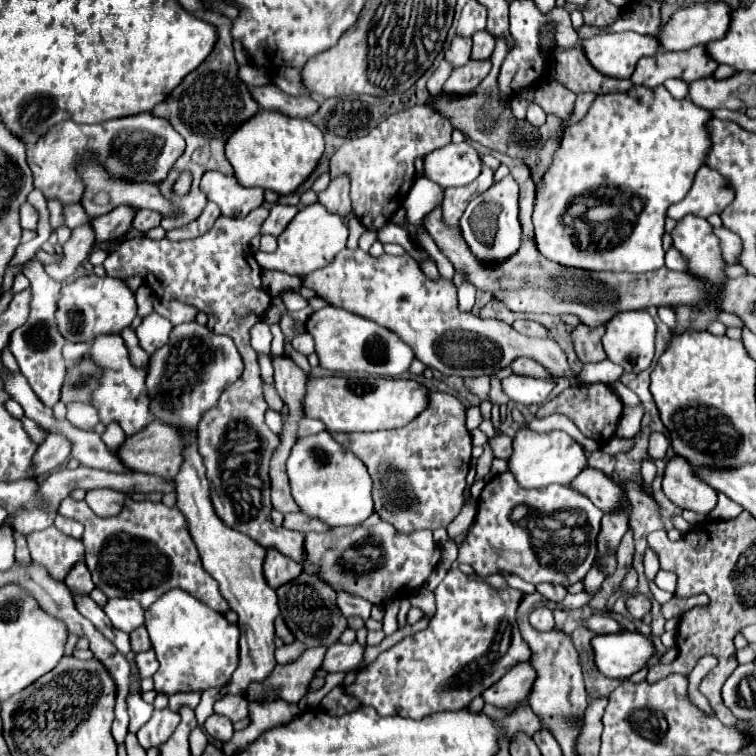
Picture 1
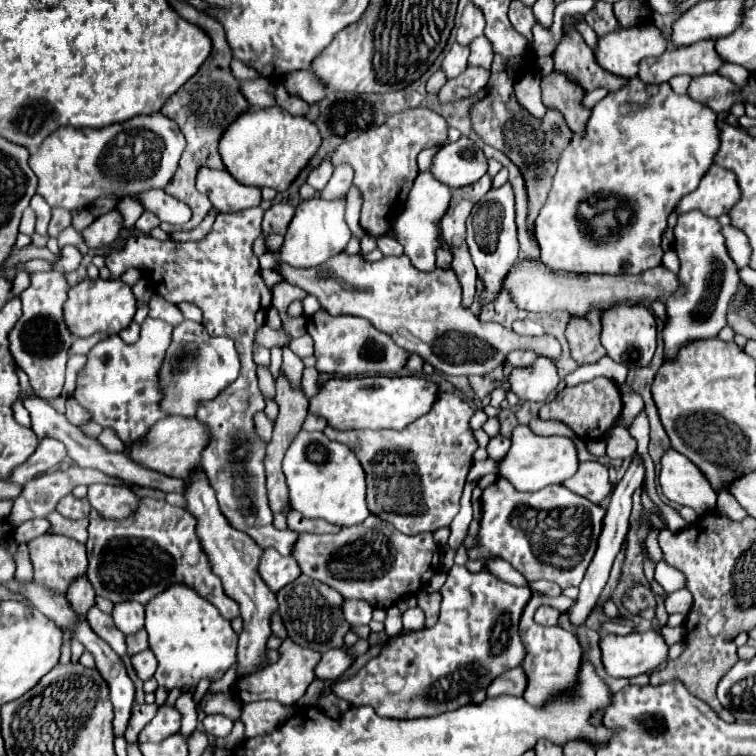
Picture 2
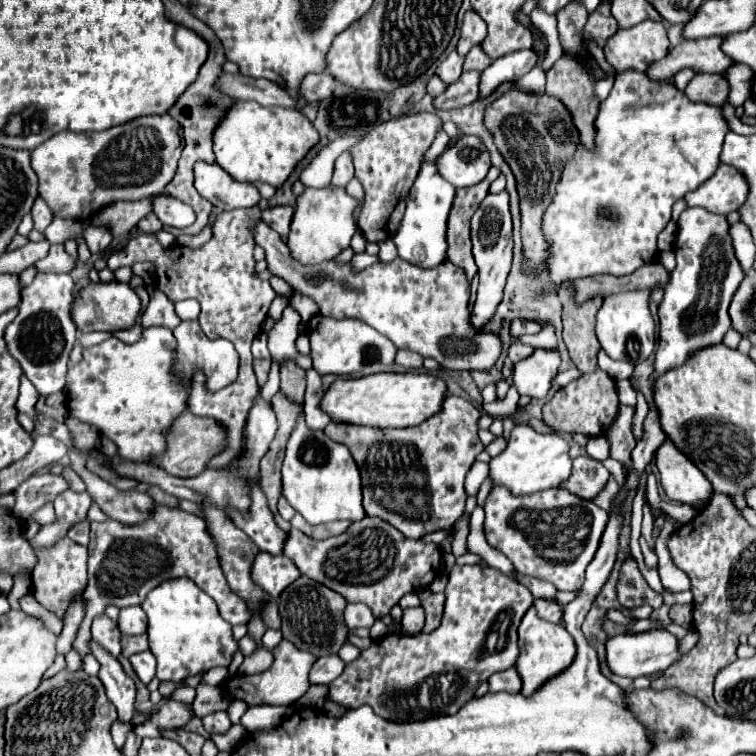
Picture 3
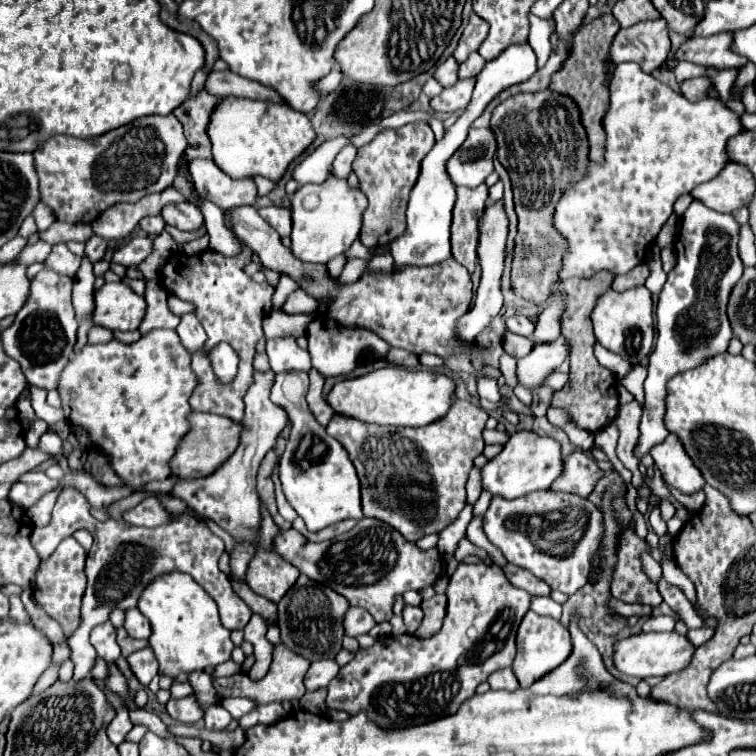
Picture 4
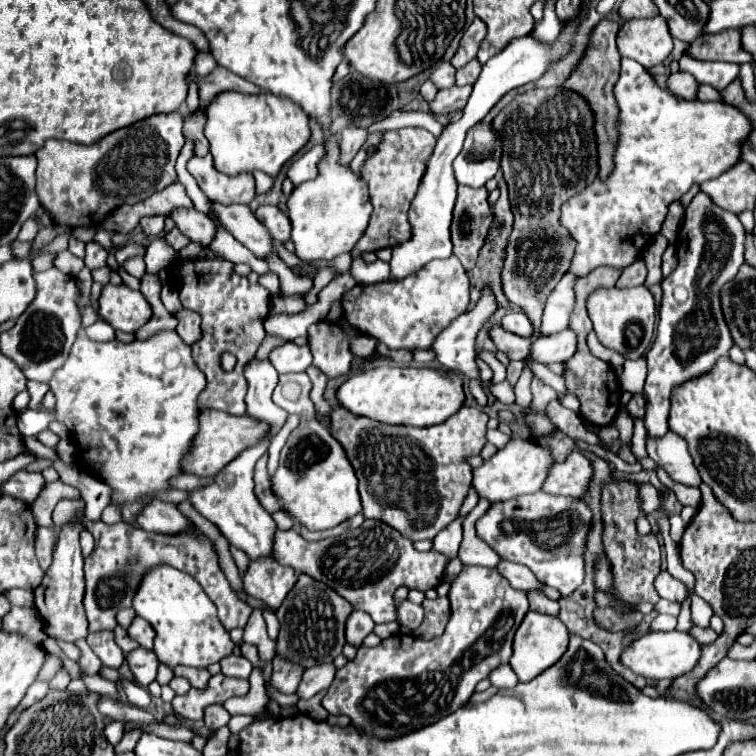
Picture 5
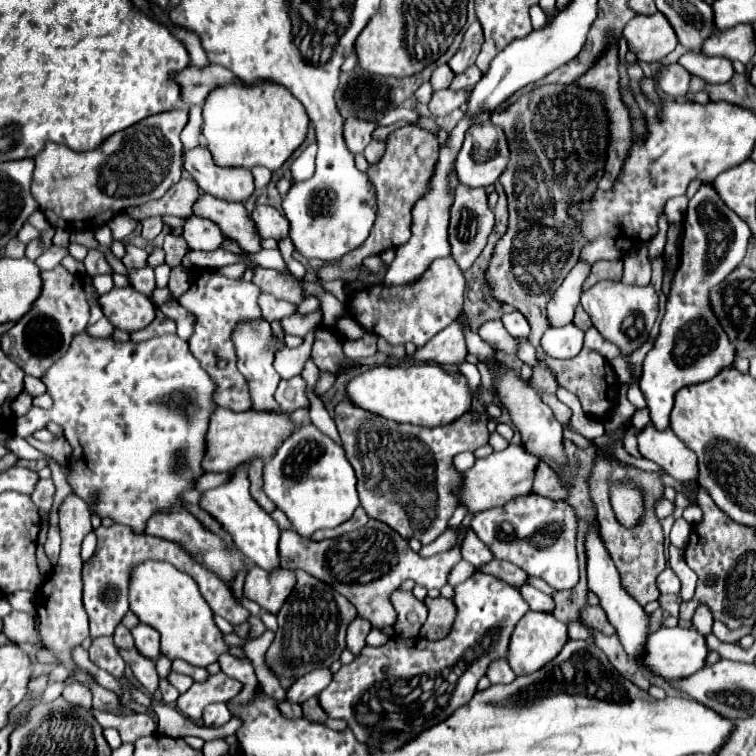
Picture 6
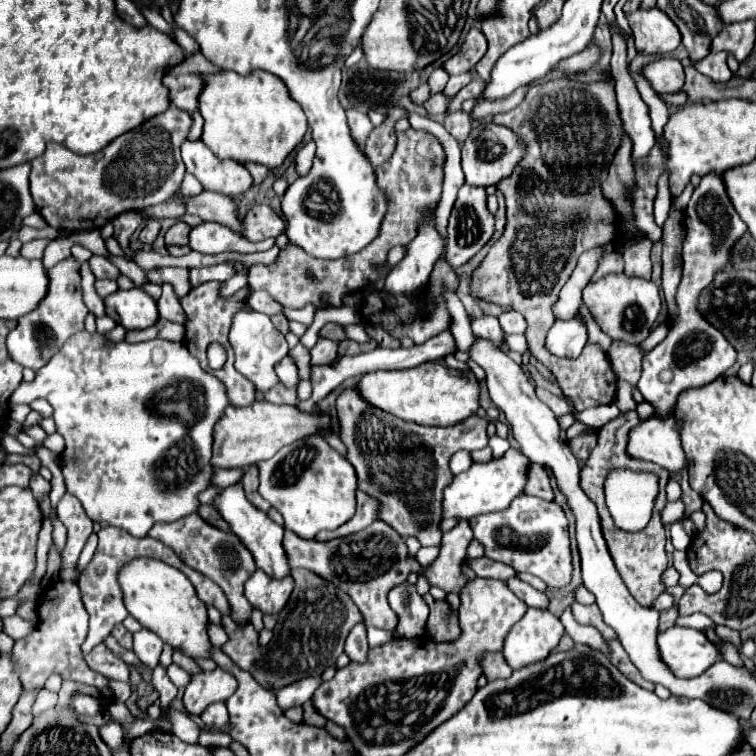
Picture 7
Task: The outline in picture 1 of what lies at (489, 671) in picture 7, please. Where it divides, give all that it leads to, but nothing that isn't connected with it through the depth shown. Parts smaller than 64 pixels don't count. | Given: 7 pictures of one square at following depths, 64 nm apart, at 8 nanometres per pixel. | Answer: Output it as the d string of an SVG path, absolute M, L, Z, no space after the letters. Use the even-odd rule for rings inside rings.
M530 660L524 664L516 664L492 688L488 688L482 694L482 698L486 704L492 704L496 708L508 708L508 706L530 696L536 676L538 676L536 668L532 666Z

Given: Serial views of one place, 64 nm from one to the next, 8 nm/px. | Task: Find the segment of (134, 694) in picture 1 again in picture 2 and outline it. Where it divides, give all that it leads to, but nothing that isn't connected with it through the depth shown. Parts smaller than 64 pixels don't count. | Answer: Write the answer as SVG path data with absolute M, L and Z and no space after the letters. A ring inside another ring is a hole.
M134 702L134 706L132 706L132 716L130 716L128 730L126 730L124 738L126 738L128 742L136 742L138 732L152 720L152 716L156 714L156 710L158 710L156 703L147 704L146 702L142 702L142 704L140 704L140 702Z

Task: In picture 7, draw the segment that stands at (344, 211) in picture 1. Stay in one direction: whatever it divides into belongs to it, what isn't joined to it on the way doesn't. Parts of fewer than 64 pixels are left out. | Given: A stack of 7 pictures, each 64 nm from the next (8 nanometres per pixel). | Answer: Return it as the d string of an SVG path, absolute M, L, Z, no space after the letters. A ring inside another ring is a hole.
M346 110L346 116L348 116L348 126L350 126L352 140L356 142L356 146L364 148L364 144L368 140L368 134L374 130L374 124L370 122L368 116L364 116L362 112L356 112L356 110Z

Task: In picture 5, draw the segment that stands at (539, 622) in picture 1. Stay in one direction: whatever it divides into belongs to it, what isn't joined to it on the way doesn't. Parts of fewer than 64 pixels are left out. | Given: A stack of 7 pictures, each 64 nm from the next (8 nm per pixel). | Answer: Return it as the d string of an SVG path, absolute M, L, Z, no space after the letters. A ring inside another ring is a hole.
M528 592L528 600L530 600L530 610L534 610L534 612L550 614L550 616L558 616L558 612L560 612L558 602L550 600L542 592Z

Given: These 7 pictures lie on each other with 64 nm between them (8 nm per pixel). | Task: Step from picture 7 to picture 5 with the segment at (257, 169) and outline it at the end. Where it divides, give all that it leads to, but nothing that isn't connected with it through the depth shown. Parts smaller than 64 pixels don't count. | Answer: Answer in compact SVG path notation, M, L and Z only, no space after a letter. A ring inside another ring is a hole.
M254 172L254 178L256 178L256 192L258 194L268 192L272 188L272 184L274 184L274 180L264 172Z

